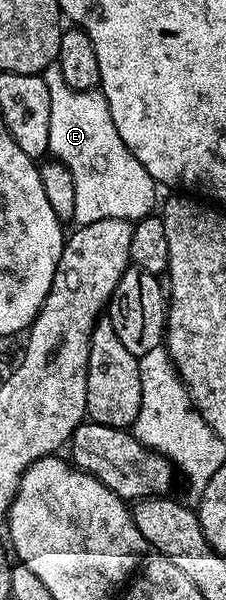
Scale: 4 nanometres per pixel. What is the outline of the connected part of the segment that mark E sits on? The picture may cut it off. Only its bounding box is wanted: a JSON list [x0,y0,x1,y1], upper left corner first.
[44,64,154,226]

